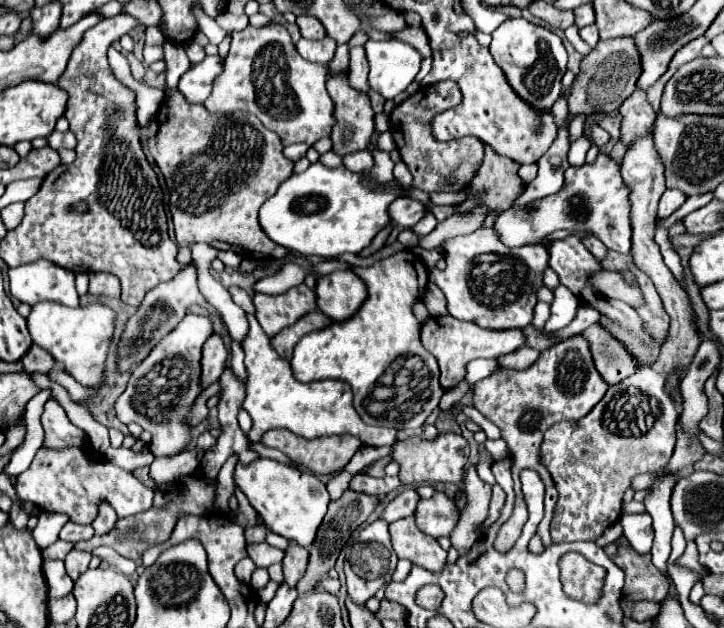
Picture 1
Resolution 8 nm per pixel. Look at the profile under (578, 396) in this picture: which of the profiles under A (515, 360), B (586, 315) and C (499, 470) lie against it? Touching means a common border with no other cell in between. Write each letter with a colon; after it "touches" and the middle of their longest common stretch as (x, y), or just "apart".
A: touches (524, 368)
B: touches (567, 337)
C: touches (512, 486)

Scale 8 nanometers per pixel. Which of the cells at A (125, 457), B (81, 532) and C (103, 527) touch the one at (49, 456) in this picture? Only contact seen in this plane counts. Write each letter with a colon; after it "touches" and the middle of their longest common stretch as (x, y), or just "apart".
A: touches (116, 465)
B: touches (78, 523)
C: touches (110, 505)

